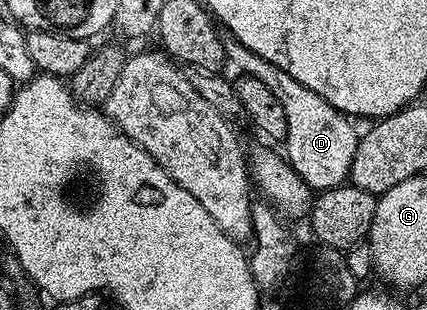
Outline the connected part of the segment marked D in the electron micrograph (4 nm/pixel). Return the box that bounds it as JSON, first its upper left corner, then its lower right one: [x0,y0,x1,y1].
[221,33,359,192]

